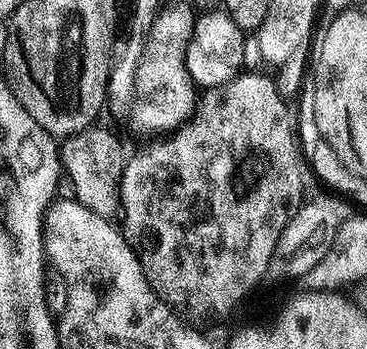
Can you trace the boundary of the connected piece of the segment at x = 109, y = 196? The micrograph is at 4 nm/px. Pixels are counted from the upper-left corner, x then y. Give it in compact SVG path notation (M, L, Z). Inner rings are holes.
M94 125L78 135L70 135L60 144L59 158L64 174L69 174L73 182L72 194L78 203L92 211L104 212L108 203L118 202L127 155L121 152L121 143L111 132Z

